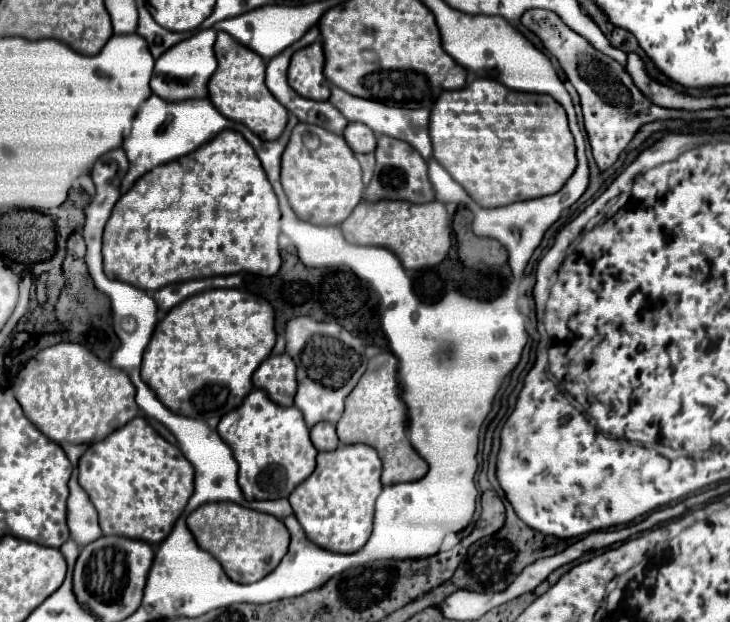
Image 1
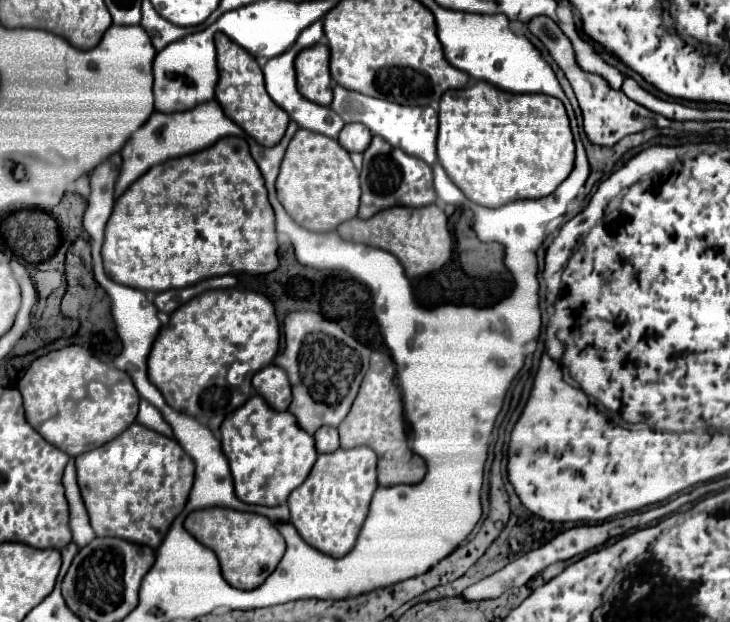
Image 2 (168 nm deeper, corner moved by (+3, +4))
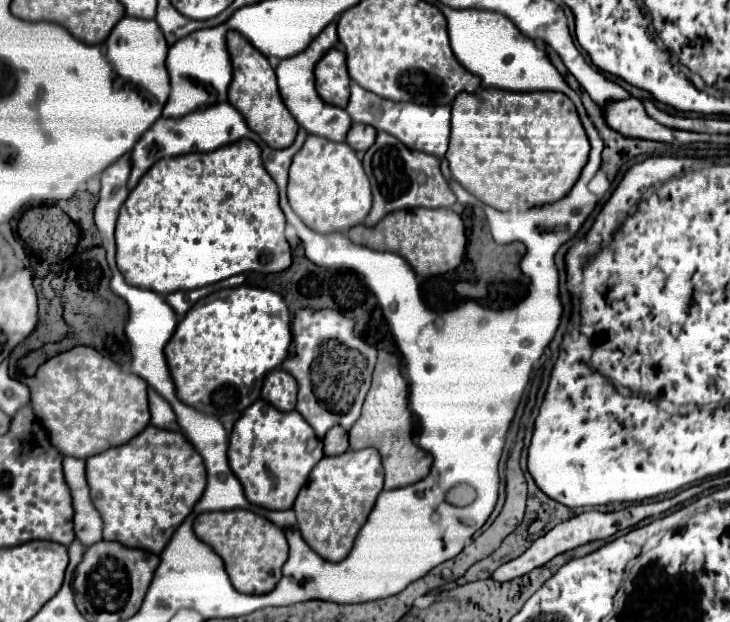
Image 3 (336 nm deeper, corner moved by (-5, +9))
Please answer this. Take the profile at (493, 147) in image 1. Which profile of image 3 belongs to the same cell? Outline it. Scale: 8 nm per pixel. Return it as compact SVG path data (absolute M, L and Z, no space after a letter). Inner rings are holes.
M502 89L460 93L452 103L452 135L446 153L452 177L476 199L498 211L514 211L520 207L532 209L560 201L578 181L590 153L590 143L576 107L572 109L572 103L570 107L564 107L560 99L568 97L554 91L514 93Z

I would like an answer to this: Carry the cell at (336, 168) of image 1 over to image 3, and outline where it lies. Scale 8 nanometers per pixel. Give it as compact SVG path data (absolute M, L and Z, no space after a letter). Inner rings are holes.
M308 135L304 147L296 153L290 179L288 201L294 213L316 233L346 233L352 225L364 223L372 207L370 181L362 169L362 161L348 143L334 143L324 137Z

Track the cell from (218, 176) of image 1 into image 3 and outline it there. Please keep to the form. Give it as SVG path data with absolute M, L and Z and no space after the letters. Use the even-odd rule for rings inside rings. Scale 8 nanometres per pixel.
M240 139L210 153L168 157L152 165L120 209L116 225L116 263L128 285L160 295L212 285L244 271L278 273L292 263L284 225L278 189L264 169L260 147L250 139Z

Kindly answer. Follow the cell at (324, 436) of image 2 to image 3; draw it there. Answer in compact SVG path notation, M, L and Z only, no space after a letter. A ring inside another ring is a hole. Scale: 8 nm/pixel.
M332 427L324 437L324 453L342 455L344 451L348 451L348 433L340 427Z

